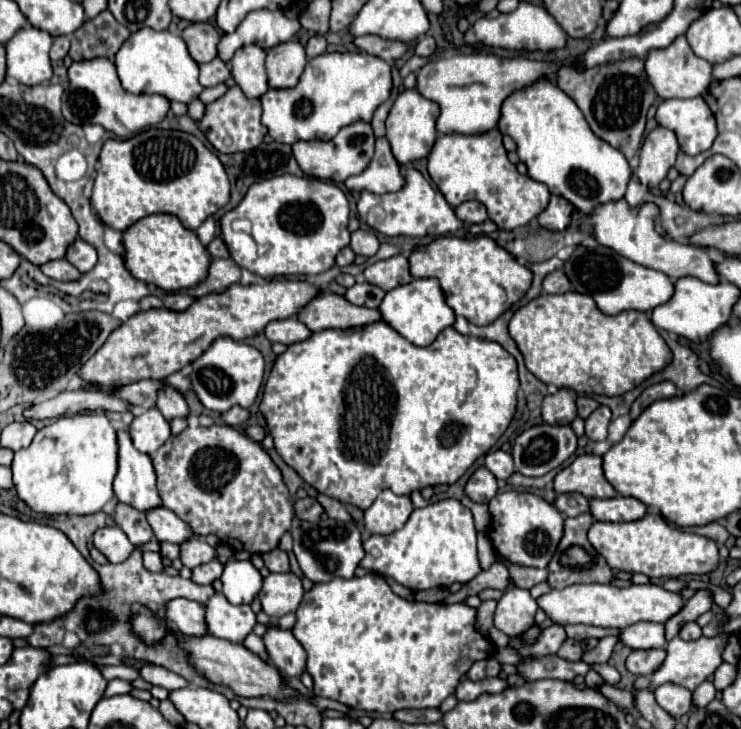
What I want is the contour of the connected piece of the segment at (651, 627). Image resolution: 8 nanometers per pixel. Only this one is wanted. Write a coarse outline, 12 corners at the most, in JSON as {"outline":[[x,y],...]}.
{"outline":[[638,621],[620,631],[630,649],[664,647],[664,625]]}

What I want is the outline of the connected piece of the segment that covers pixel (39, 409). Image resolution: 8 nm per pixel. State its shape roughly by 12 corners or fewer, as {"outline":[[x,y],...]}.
{"outline":[[62,391],[30,405],[24,417],[54,419],[130,405],[102,391]]}

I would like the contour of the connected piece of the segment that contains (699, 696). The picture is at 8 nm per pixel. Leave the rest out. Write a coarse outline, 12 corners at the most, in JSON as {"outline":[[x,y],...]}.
{"outline":[[706,679],[692,691],[692,705],[702,709],[716,697],[716,687]]}

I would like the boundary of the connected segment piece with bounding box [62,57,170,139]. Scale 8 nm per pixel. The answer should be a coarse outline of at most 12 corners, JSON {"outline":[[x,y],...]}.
{"outline":[[106,57],[74,61],[62,113],[130,137],[170,101],[124,91]]}

